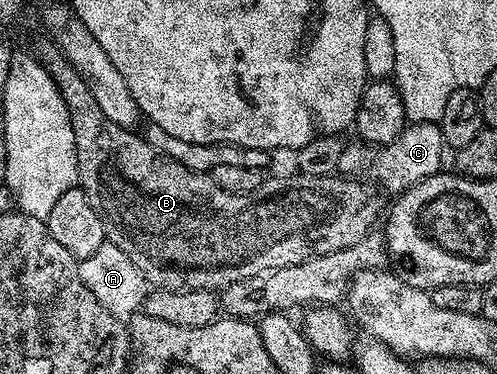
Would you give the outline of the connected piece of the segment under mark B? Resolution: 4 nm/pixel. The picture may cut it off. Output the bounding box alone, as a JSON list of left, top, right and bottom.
[33,33,379,292]

